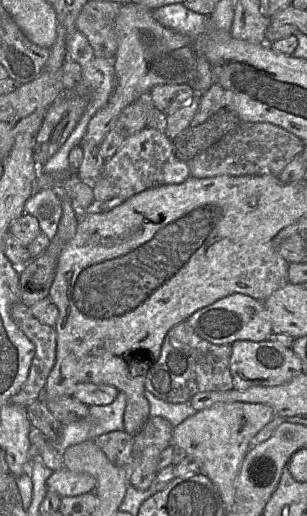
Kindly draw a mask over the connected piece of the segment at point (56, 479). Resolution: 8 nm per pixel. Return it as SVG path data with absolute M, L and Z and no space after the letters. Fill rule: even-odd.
M63 467L60 471L53 472L47 480L48 492L55 492L61 498L78 496L93 492L96 479L84 473L74 473Z

